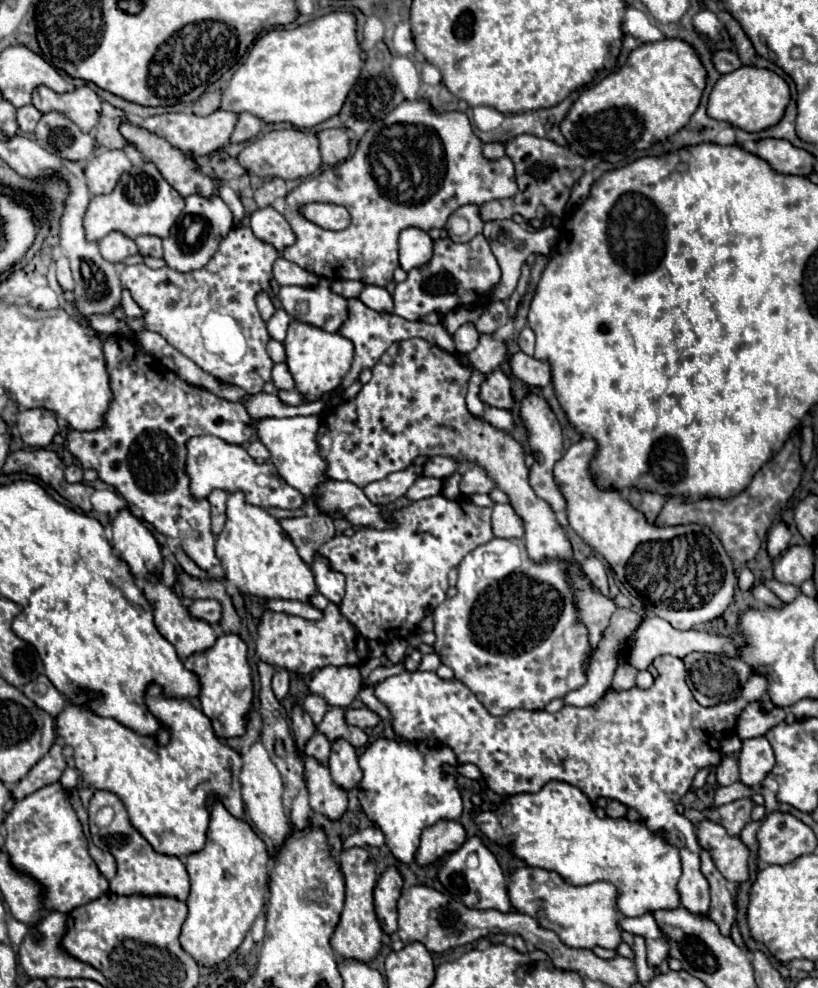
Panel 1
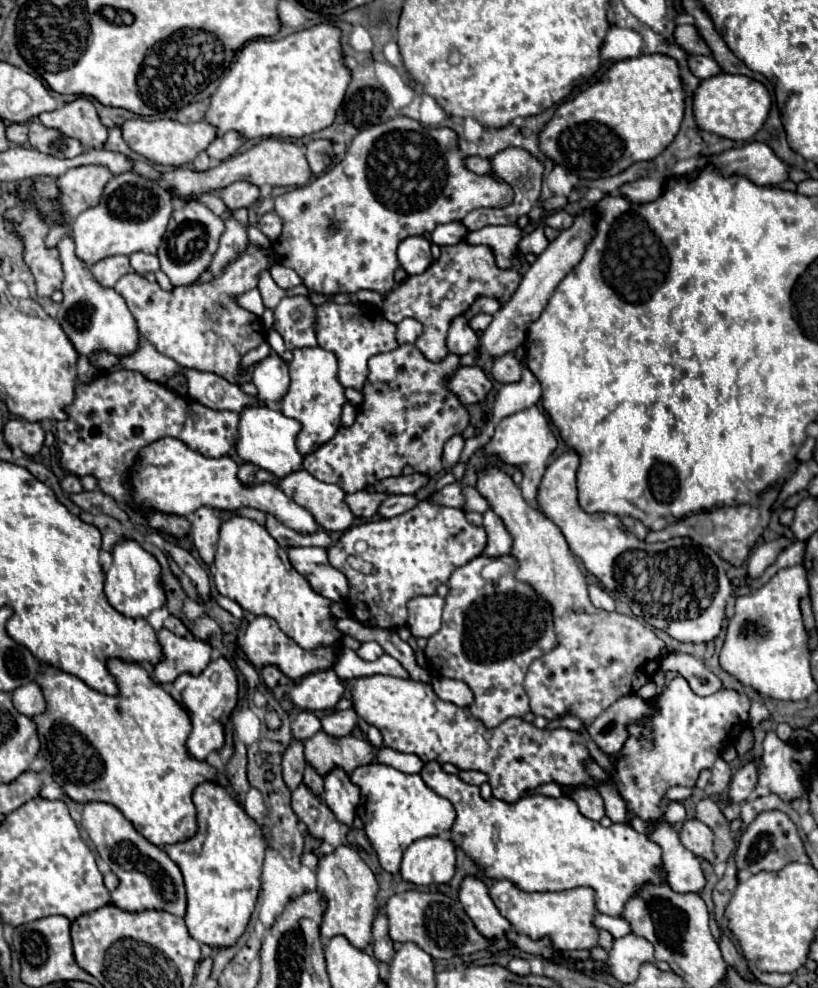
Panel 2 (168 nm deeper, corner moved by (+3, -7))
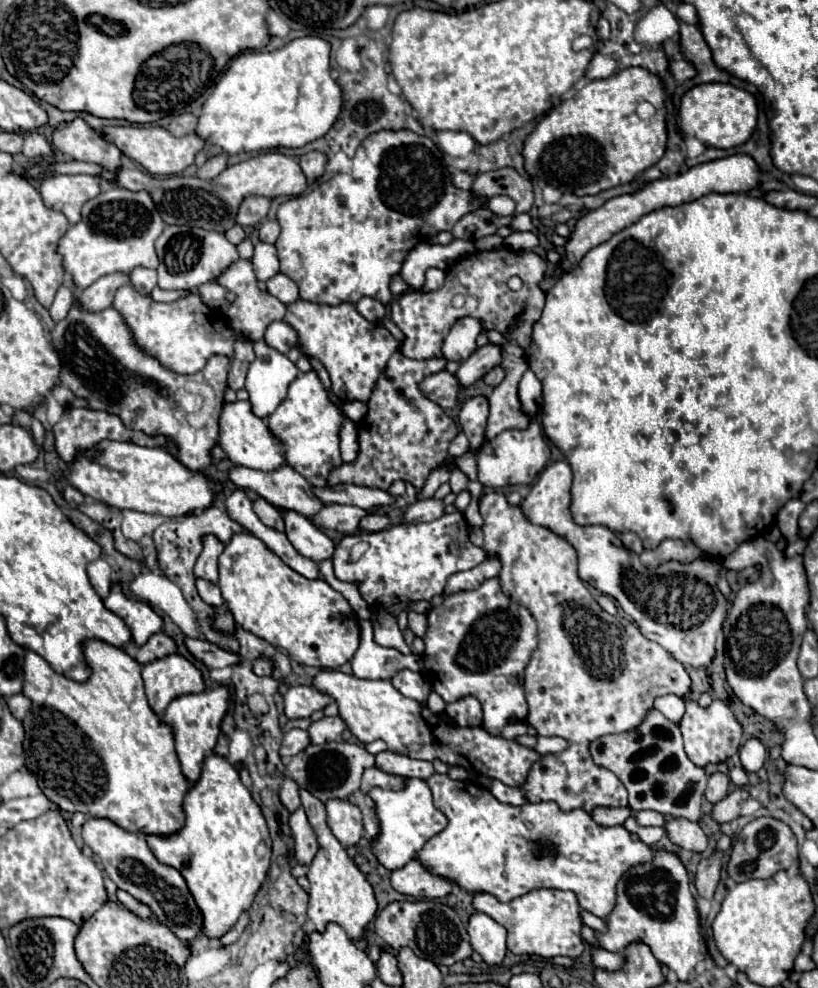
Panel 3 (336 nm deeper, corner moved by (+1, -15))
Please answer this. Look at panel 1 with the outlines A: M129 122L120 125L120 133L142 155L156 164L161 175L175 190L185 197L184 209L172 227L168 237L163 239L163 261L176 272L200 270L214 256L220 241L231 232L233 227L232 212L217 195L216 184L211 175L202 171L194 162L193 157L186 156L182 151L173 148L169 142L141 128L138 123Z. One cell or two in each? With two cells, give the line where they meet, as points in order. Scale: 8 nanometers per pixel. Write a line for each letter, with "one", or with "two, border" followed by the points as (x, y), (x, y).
A: two, border (216, 194), (213, 193), (205, 196), (199, 193), (191, 193), (185, 197)

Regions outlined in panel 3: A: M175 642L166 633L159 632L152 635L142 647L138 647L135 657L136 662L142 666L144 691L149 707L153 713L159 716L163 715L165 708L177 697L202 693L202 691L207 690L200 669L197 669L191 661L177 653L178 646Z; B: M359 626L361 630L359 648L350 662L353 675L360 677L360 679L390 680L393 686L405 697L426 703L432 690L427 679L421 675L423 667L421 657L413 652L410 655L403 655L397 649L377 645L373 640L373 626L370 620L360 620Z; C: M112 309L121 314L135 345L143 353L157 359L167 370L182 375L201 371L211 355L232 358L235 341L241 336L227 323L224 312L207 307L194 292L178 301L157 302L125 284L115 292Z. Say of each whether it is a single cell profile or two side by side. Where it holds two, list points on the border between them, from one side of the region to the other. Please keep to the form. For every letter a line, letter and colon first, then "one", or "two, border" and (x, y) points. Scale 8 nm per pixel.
A: two, border (176, 652), (156, 658), (151, 662), (146, 662), (142, 666)
B: two, border (420, 672), (403, 668), (390, 680)
C: one

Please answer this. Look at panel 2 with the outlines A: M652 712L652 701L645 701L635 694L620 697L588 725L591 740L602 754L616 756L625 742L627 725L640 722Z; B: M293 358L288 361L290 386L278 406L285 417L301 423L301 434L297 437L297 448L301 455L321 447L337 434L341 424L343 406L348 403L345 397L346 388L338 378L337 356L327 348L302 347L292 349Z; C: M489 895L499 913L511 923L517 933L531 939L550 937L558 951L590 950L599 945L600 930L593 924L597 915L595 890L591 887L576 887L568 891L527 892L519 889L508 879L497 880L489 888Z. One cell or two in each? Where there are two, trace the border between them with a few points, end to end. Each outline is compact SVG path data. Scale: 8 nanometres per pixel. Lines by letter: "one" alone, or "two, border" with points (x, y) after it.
A: one
B: one
C: one

